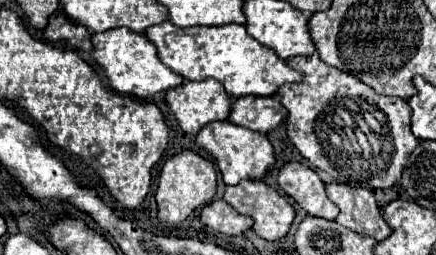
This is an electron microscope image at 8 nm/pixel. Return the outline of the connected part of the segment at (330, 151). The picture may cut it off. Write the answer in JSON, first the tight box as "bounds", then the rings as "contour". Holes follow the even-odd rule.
{"bounds":[277,54,417,188],"contour":[[[317,54],[313,56],[293,56],[287,60],[287,64],[293,70],[299,70],[303,74],[303,80],[297,84],[285,84],[277,92],[279,102],[287,108],[287,136],[295,144],[295,148],[301,152],[303,158],[307,158],[315,168],[325,170],[331,174],[337,182],[343,184],[363,184],[373,188],[389,188],[393,186],[399,176],[401,168],[405,166],[405,156],[417,146],[417,138],[411,132],[409,122],[409,104],[403,98],[393,96],[381,96],[355,76],[341,72],[337,68],[327,66]],[[353,116],[365,116],[365,124],[373,130],[373,140],[377,148],[357,148],[347,140],[347,136],[339,134],[339,128],[349,128],[351,132],[361,124],[361,120],[353,120]],[[389,136],[389,148],[381,146]],[[385,154],[383,162],[373,162],[375,158],[381,158]]]}

